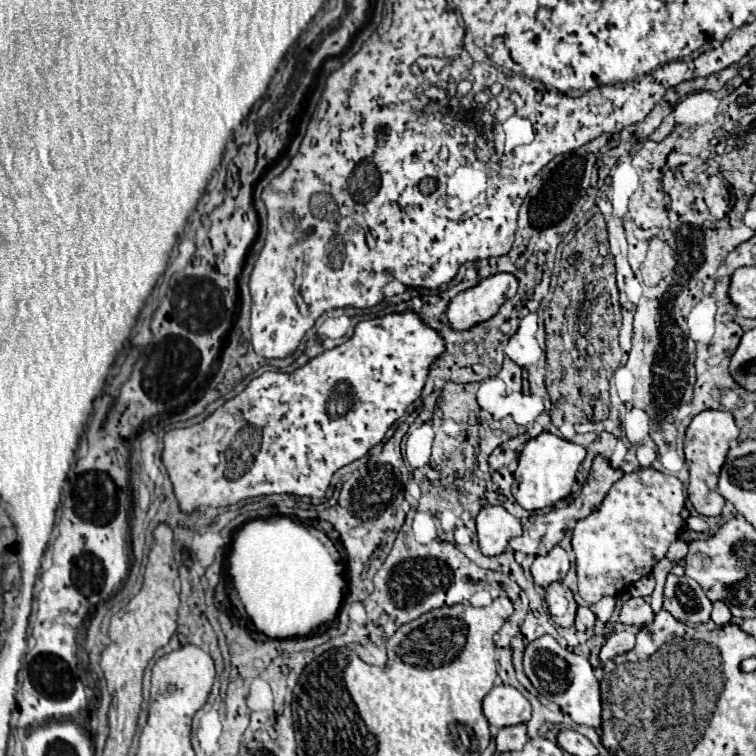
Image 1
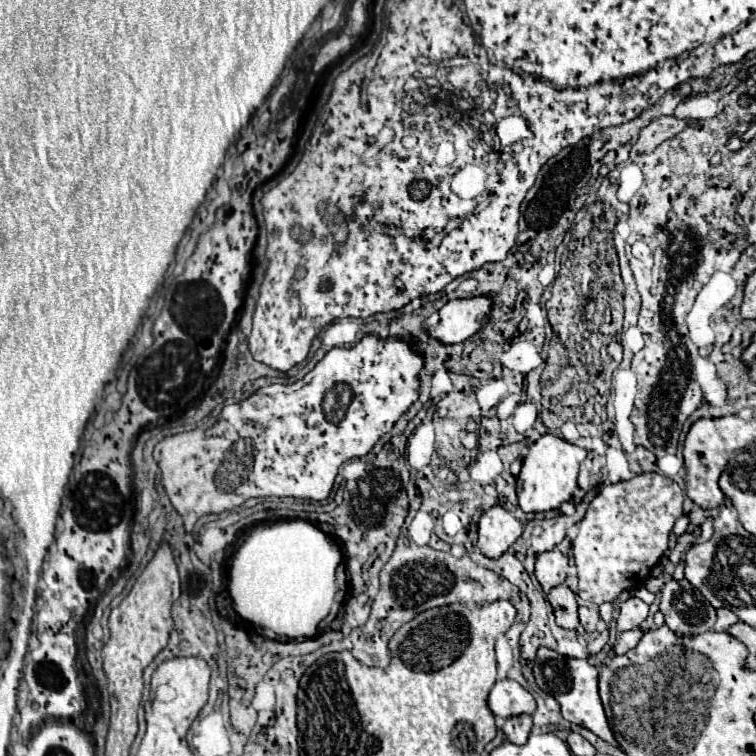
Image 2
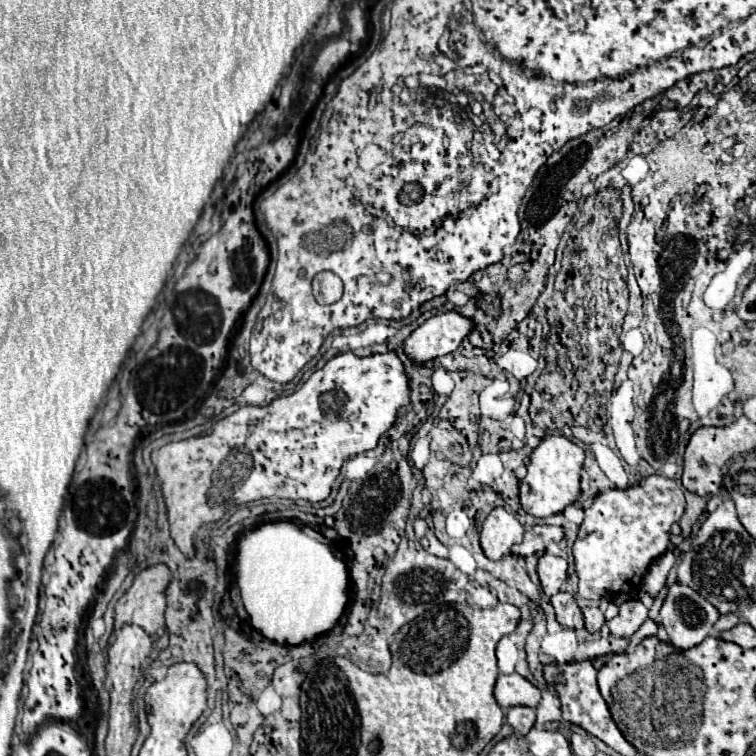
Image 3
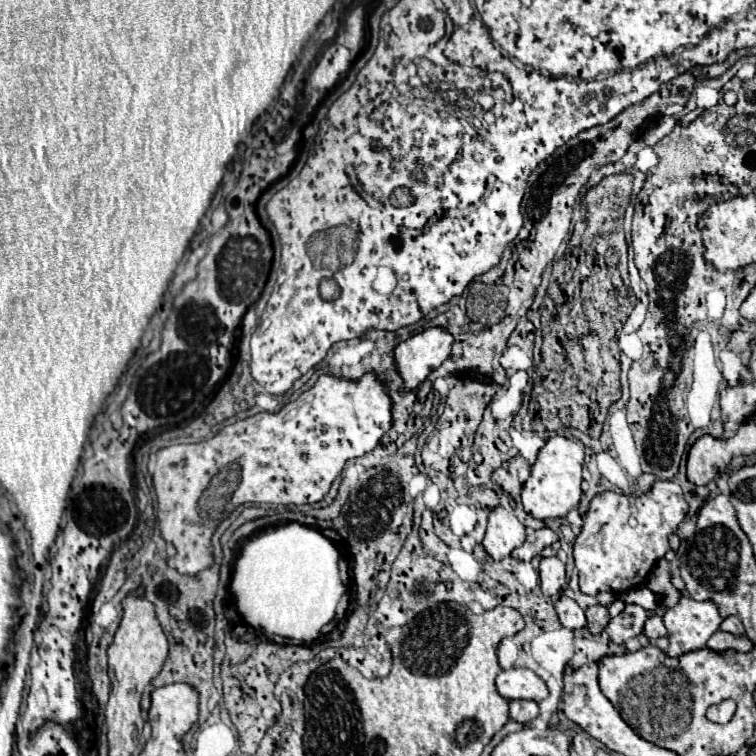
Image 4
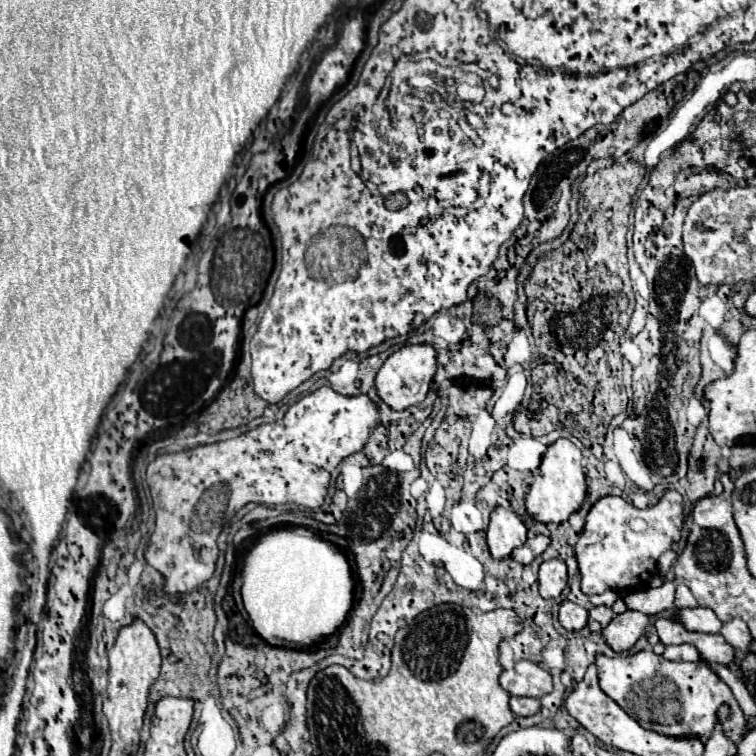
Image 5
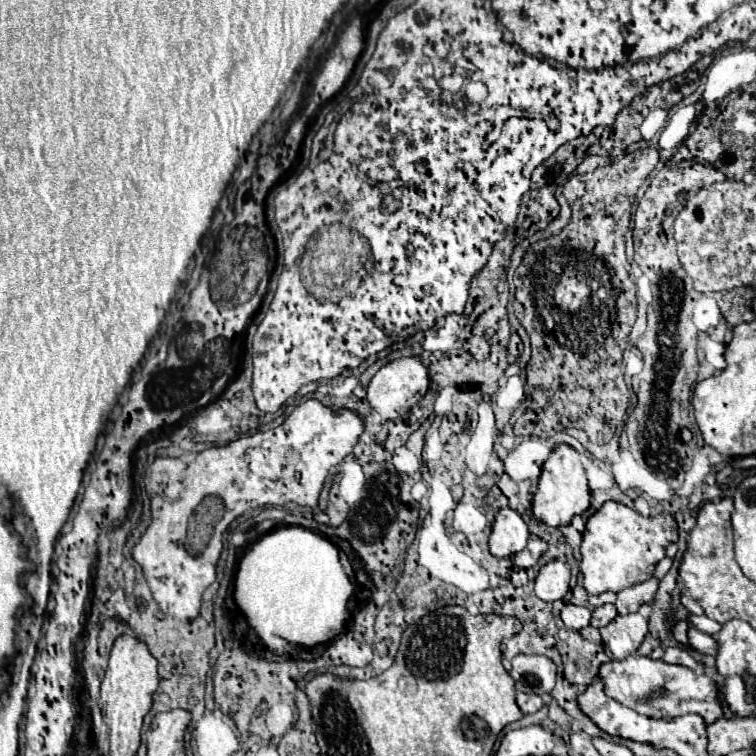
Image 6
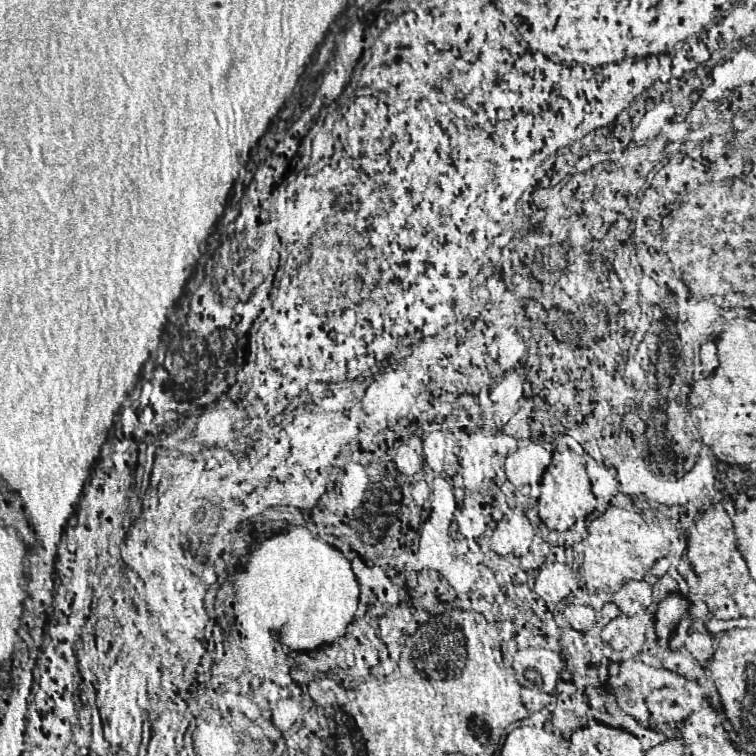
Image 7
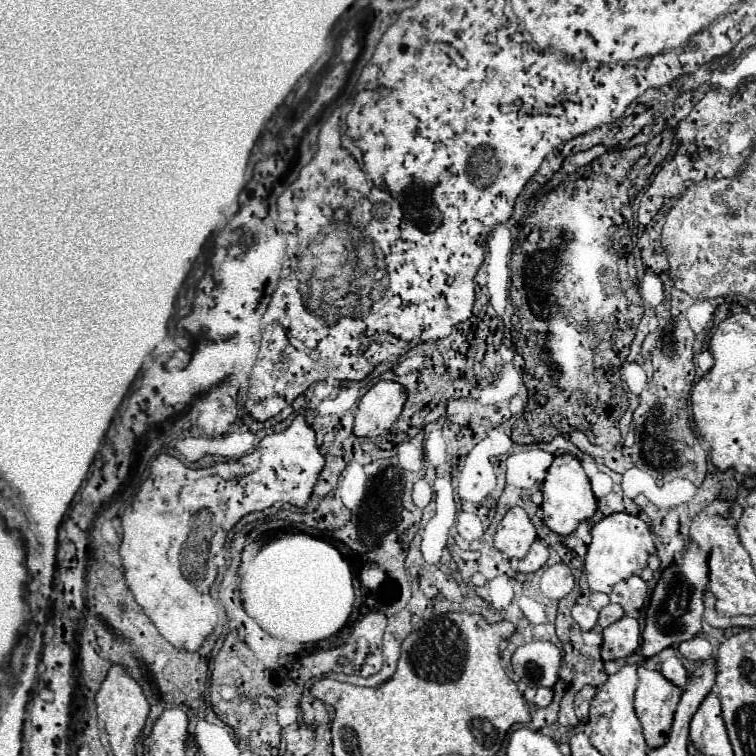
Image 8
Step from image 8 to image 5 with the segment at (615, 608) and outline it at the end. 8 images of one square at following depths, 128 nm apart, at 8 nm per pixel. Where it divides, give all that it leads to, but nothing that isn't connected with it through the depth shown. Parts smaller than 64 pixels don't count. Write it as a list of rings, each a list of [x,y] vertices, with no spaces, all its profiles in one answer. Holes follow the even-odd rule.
[[[596,606],[590,610],[590,616],[588,616],[588,628],[590,632],[600,632],[608,626],[608,622],[612,620],[614,612],[608,608],[608,606]]]

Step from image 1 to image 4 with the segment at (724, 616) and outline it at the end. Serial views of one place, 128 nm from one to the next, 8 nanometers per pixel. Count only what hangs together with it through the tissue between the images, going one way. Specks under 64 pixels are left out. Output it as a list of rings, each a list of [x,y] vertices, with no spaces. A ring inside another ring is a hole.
[[[728,616],[728,618],[724,618],[722,624],[720,624],[720,630],[732,632],[732,634],[744,634],[744,626],[742,626],[742,622],[740,622],[738,616]]]

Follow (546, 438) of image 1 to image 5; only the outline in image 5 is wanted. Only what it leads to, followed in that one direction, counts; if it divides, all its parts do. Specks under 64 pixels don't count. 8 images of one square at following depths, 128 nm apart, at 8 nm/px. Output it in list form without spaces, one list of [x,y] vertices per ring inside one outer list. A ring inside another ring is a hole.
[[[558,438],[546,448],[546,454],[542,456],[538,474],[526,494],[526,510],[536,522],[544,524],[564,522],[572,512],[580,510],[584,498],[586,498],[586,482],[582,472],[582,452],[568,438]]]

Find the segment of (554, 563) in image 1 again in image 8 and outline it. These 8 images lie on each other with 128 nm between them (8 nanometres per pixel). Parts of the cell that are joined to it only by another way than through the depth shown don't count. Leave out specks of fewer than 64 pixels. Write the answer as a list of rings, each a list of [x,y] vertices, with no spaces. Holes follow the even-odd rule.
[[[554,564],[548,566],[540,578],[540,592],[550,600],[560,600],[568,592],[572,592],[576,586],[576,580],[566,564]]]

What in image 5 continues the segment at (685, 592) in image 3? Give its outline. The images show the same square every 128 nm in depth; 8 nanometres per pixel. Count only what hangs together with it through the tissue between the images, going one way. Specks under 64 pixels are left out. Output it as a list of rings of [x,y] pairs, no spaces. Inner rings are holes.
[[[682,608],[680,610],[680,624],[690,632],[702,634],[716,634],[722,626],[718,616],[710,608]],[[680,644],[680,646],[666,646],[666,650],[664,650],[664,658],[666,658],[666,660],[686,660],[686,648],[692,648],[692,652],[698,654],[698,650],[696,650],[694,646]]]

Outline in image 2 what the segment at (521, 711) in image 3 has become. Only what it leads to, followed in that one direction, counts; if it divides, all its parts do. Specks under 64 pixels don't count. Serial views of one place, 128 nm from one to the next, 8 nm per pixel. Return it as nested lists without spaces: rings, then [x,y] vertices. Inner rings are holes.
[[[528,714],[508,718],[502,726],[502,732],[504,732],[506,740],[512,742],[512,744],[518,744],[518,746],[528,740],[530,730],[532,730],[532,716],[528,716]]]

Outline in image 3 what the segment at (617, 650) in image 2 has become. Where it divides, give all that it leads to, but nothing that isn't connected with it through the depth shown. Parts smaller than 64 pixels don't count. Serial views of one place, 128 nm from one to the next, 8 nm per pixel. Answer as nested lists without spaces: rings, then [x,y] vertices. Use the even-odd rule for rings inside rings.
[[[646,620],[632,636],[630,636],[630,646],[636,646],[640,640],[644,640],[646,636],[654,636],[658,632],[658,624],[654,620]]]

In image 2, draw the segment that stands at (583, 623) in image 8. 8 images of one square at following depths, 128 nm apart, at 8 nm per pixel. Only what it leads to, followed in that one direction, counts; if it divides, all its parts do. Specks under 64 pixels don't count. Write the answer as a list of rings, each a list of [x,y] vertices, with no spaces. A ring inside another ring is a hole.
[[[560,584],[556,588],[552,588],[548,592],[548,602],[554,608],[554,616],[556,616],[556,624],[560,628],[568,628],[568,630],[576,630],[580,626],[578,620],[578,604],[576,604],[576,596],[574,592]]]

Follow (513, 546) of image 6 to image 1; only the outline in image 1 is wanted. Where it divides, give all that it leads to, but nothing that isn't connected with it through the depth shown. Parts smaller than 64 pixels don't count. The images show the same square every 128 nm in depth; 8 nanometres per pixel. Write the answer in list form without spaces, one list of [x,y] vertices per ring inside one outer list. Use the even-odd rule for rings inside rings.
[[[484,506],[476,516],[476,528],[484,556],[498,556],[504,552],[510,538],[522,534],[520,520],[504,506]]]

